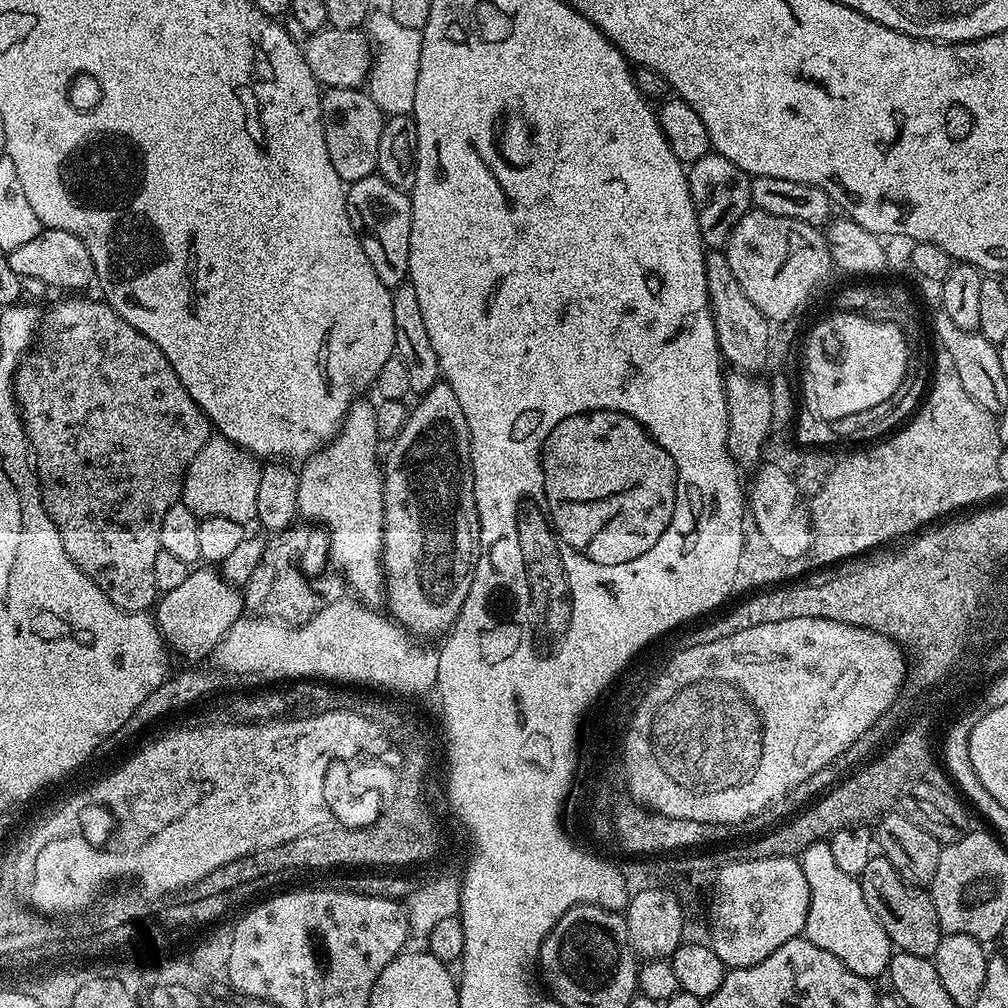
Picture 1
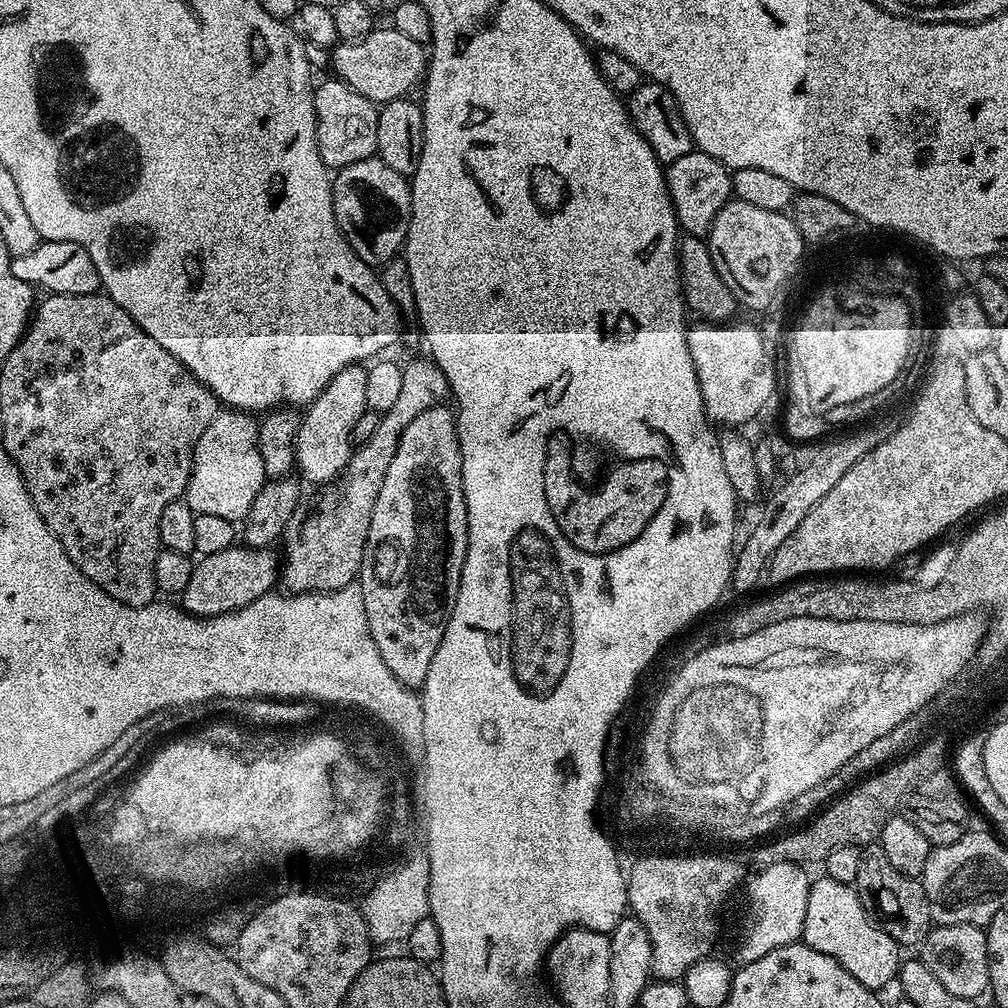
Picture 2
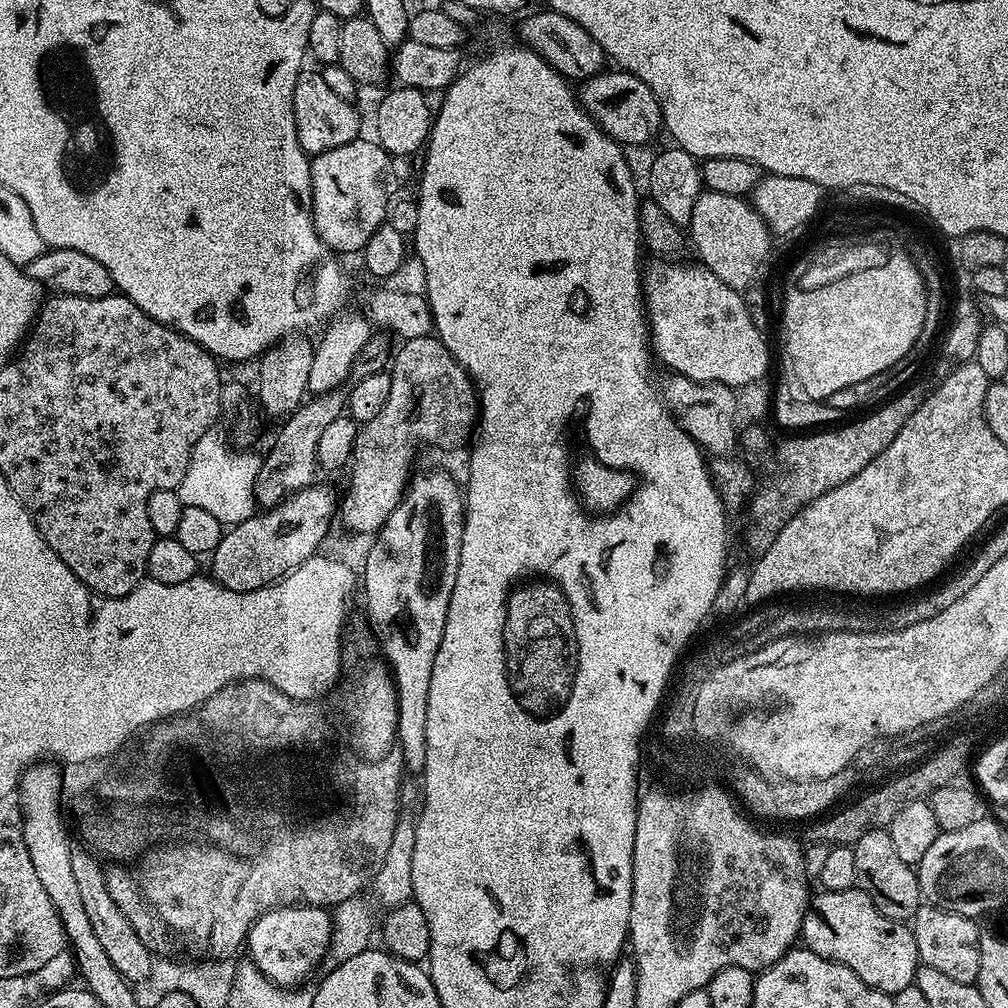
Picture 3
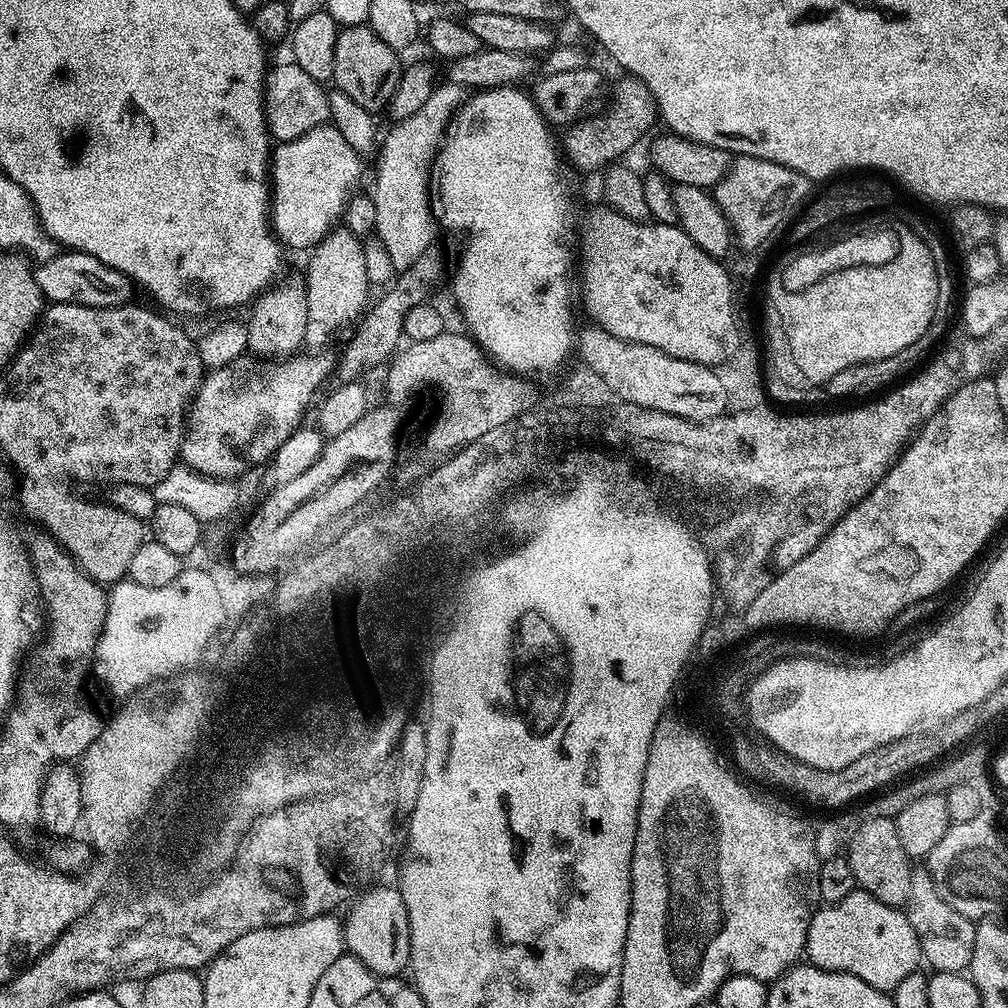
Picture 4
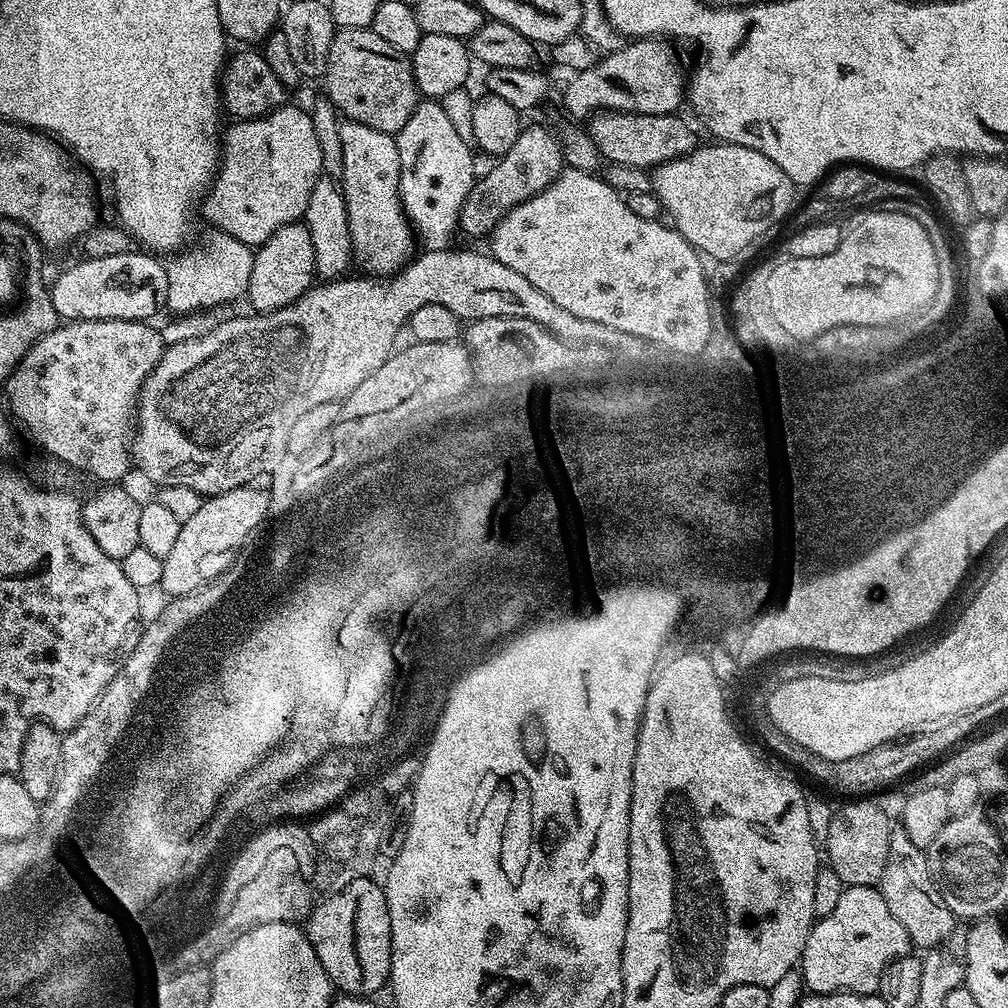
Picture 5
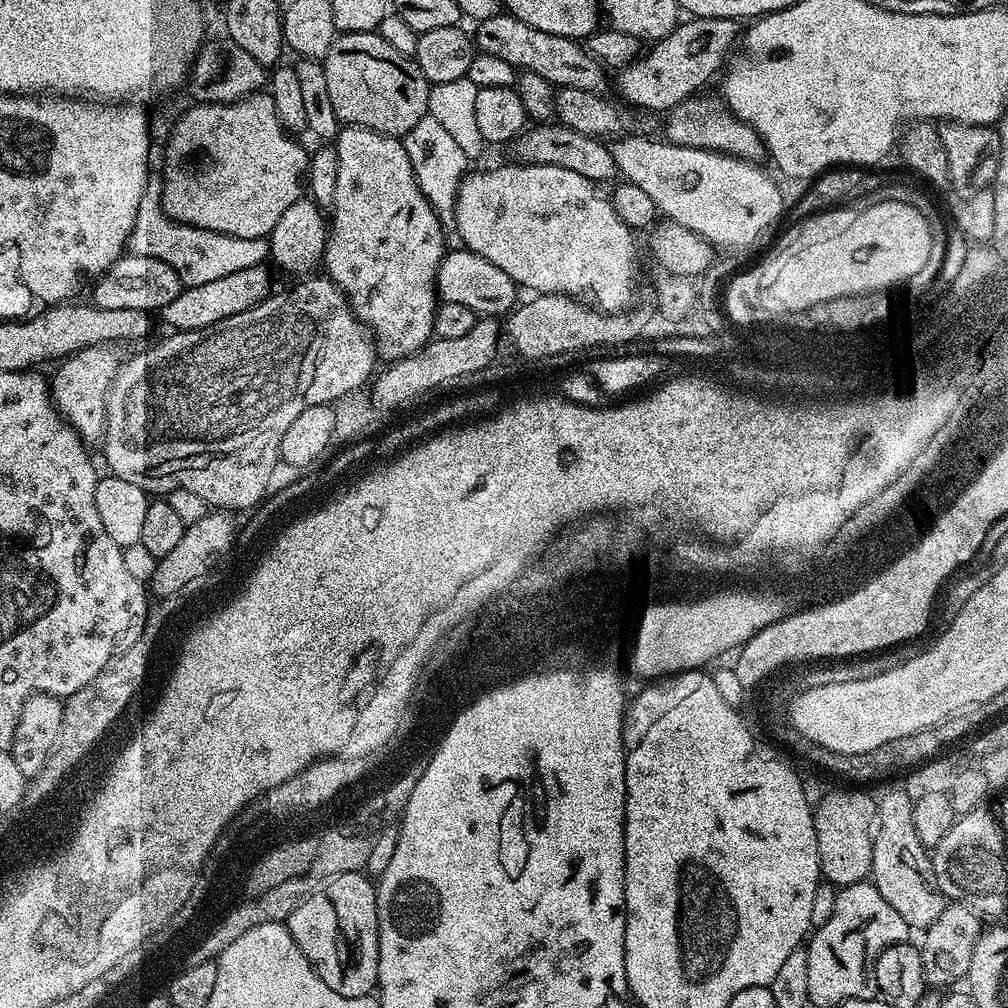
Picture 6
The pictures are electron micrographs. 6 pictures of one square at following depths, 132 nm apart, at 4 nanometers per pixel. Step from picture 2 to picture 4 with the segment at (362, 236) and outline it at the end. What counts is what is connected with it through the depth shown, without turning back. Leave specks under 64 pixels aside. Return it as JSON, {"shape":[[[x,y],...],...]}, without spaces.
{"shape":[[[331,122],[314,126],[301,136],[277,143],[271,149],[270,224],[281,245],[311,249],[341,219],[347,188],[360,176],[360,160],[361,155],[349,146]]]}

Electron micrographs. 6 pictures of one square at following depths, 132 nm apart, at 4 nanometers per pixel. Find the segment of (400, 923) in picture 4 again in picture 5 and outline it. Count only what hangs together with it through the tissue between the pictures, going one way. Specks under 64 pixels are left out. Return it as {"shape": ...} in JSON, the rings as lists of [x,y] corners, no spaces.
{"shape":[[[363,876],[350,882],[350,886],[346,886],[341,892],[324,897],[306,921],[308,940],[314,946],[326,974],[341,993],[350,996],[371,997],[376,994],[372,992],[378,991],[383,984],[385,987],[389,983],[392,974],[390,910],[386,904],[383,887],[379,883],[375,884],[374,881],[375,879]]]}

